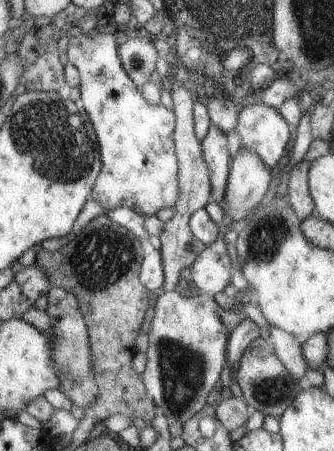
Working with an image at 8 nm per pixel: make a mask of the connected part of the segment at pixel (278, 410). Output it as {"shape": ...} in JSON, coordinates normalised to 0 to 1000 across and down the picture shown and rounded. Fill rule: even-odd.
{"shape":[[[778,745],[740,765],[701,834],[737,894],[763,909],[778,909],[790,920],[838,925],[904,867],[895,843],[883,843],[883,834],[853,816],[814,763]]]}

